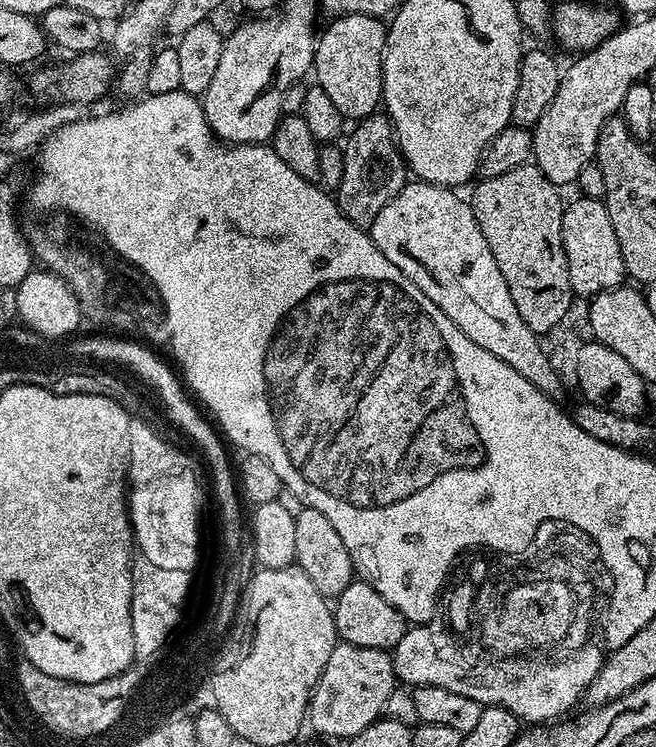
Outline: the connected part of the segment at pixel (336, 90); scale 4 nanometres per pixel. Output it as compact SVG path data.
M362 14L337 16L329 24L332 25L319 33L316 42L314 80L345 118L359 122L373 115L382 104L386 24L383 19Z

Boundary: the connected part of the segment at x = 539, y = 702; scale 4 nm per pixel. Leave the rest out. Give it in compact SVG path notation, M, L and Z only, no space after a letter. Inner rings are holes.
M426 624L409 627L402 642L391 649L390 655L396 679L401 685L417 688L442 686L454 694L462 694L462 698L474 698L474 702L481 706L502 706L520 721L532 726L555 721L552 720L555 716L570 711L579 700L583 701L605 657L605 654L590 650L566 665L559 665L557 669L534 667L520 672L510 666L491 668L480 653L457 650L456 644L441 631L441 627Z

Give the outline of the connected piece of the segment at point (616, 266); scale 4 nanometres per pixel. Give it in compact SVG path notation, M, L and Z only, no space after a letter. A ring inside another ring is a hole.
M580 196L568 200L562 218L562 242L566 250L566 262L570 270L570 286L577 297L591 298L625 283L626 273L622 262L622 250L618 250L618 238L614 226L610 226L610 214L603 200Z

